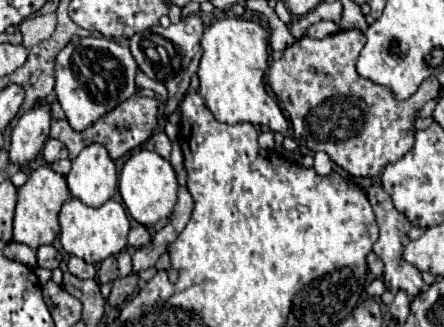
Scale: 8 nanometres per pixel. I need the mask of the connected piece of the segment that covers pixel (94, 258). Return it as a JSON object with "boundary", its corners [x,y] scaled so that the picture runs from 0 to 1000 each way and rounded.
{"boundary":[[[160,606],[142,624],[133,654],[137,685],[137,746],[146,771],[196,795],[196,807],[223,807],[241,783],[264,783],[286,752],[286,709],[293,703],[291,661],[273,618],[241,612],[223,636],[191,630],[182,612]]]}

